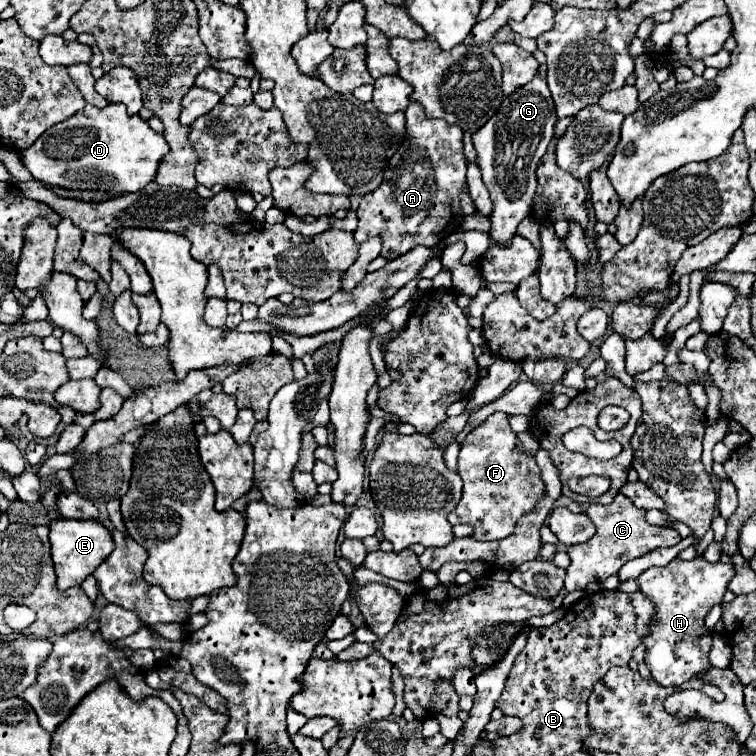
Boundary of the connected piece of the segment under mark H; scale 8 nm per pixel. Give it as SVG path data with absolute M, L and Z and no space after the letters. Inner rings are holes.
M694 557L692 561L674 559L666 567L646 569L636 577L640 591L646 599L652 601L656 613L648 627L648 635L642 637L646 645L644 663L650 667L652 679L664 687L680 687L684 681L698 677L700 671L710 667L708 651L712 645L710 633L704 629L706 613L722 603L724 591L728 589L730 579L734 577L734 567L730 563L708 563L704 557ZM708 639L708 647L700 647L700 641Z

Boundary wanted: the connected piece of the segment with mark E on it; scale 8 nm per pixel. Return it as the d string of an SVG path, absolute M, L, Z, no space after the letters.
M54 519L50 523L50 543L52 543L52 559L58 577L58 589L68 589L80 585L92 571L112 553L114 541L112 533L96 519Z

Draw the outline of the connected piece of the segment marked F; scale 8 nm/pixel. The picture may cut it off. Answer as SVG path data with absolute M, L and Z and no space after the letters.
M498 411L490 415L480 427L468 433L458 455L458 473L464 481L464 491L448 515L450 523L466 523L474 529L476 541L498 541L514 531L516 521L536 509L546 495L540 467L532 453L518 449L518 435L508 423L508 415Z

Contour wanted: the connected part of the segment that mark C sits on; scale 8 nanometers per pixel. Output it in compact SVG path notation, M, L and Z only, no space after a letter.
M618 493L610 505L592 503L586 515L592 519L596 527L596 535L582 545L568 547L570 565L566 569L566 585L564 585L566 591L584 589L588 583L602 583L606 577L618 573L626 561L640 557L648 551L654 551L658 547L672 547L682 539L676 529L664 529L646 523L644 511L634 507L630 499L624 499L622 493Z

